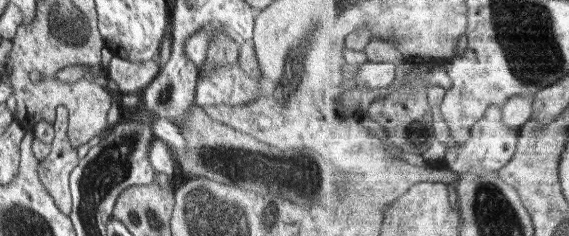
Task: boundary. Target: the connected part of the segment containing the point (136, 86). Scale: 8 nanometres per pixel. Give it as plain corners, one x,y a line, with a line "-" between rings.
113,56
107,65
105,75
109,77
111,86
121,93
140,93
159,75
160,68
157,57
146,62
133,63

